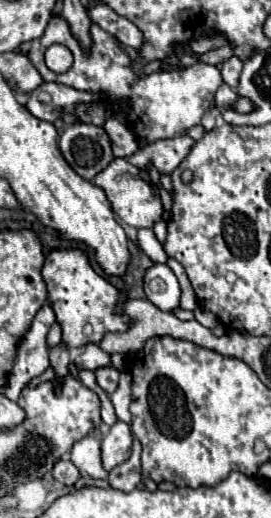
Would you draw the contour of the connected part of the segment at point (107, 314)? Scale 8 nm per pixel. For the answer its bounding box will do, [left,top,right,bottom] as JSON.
[43,249,129,349]

